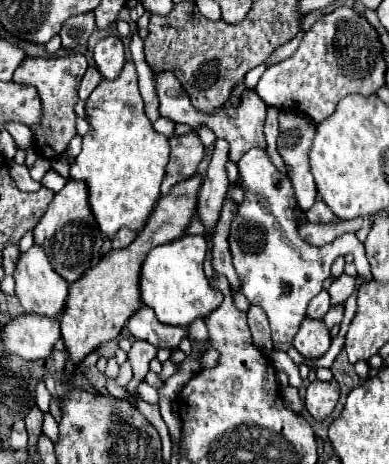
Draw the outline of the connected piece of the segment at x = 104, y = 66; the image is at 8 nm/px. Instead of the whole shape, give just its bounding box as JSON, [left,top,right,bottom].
[95,36,125,80]

